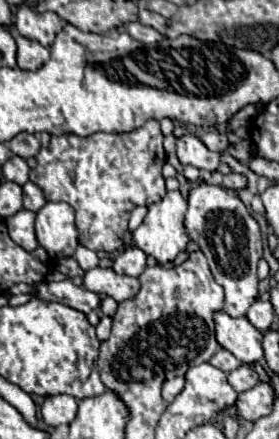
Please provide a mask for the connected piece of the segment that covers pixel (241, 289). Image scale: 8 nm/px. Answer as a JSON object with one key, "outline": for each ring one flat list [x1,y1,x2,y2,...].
{"outline":[[197,183,189,191,185,229,191,241,195,241,207,257,215,281,225,289,223,311,231,317,243,317,257,299,257,263,263,257,263,243,257,221,247,211,237,193,231,193,219,185]]}

